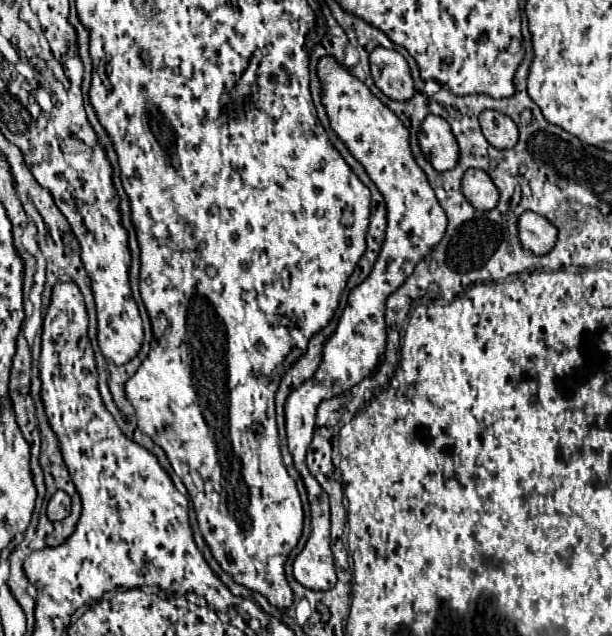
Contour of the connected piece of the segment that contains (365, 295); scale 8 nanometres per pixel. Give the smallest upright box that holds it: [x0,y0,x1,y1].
[286,57,446,591]

